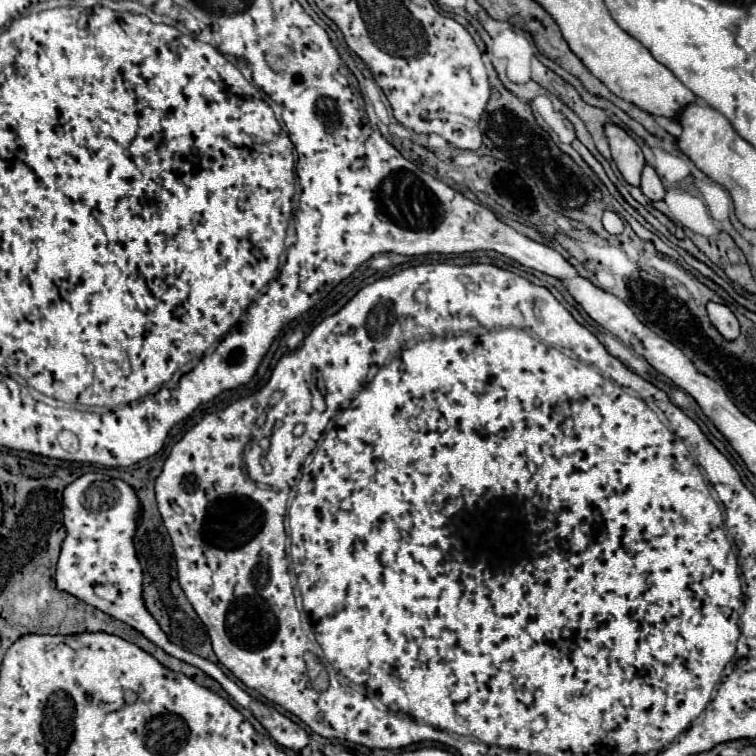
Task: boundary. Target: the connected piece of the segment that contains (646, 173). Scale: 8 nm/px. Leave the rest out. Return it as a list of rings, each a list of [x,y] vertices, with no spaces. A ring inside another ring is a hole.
[[[644,166],[642,170],[642,184],[640,184],[642,192],[650,198],[650,200],[662,200],[664,198],[664,184],[660,180],[660,176],[656,174],[656,170],[652,166]]]

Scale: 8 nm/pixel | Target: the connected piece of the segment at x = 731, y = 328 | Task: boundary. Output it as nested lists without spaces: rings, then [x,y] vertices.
[[[708,302],[708,318],[714,324],[714,328],[726,338],[726,340],[734,340],[740,334],[740,324],[736,320],[736,316],[732,314],[732,310],[726,304],[716,304],[716,302]]]

